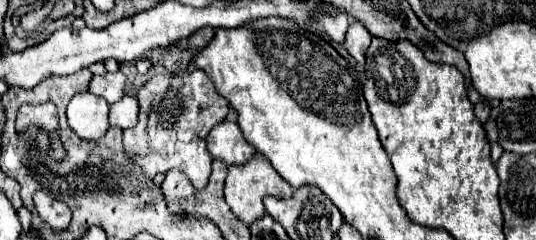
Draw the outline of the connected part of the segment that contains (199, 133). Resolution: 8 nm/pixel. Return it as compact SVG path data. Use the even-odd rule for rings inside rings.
M202 69L184 75L156 75L136 97L140 99L140 121L134 129L124 131L126 155L148 177L178 167L186 173L194 189L202 189L208 183L212 165L212 157L206 149L206 135L214 125L226 119L230 103L214 89L212 79Z

